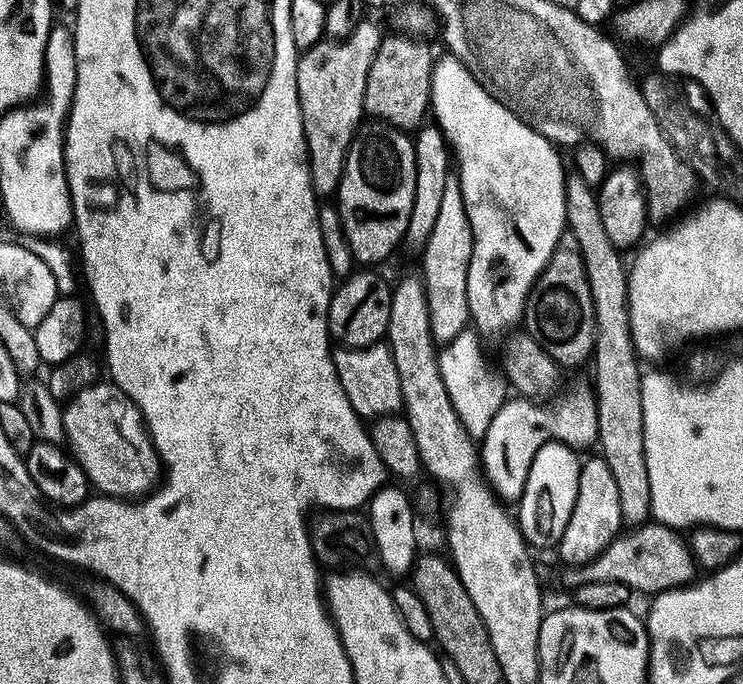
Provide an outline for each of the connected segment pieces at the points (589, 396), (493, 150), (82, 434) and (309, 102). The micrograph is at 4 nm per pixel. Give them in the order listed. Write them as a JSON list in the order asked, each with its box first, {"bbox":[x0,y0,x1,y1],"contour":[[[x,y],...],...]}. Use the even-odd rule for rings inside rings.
[{"bbox":[479,384,600,506],"contour":[[[576,384],[573,388],[565,387],[551,402],[537,402],[535,400],[512,398],[498,410],[490,430],[482,437],[482,447],[479,449],[482,461],[482,471],[488,481],[488,487],[500,497],[508,506],[519,505],[524,499],[526,482],[530,478],[530,466],[534,466],[534,458],[538,458],[538,450],[550,443],[564,444],[568,448],[575,448],[577,453],[584,454],[587,448],[595,449],[600,439],[598,430],[598,406],[596,394],[591,387]]]},{"bbox":[431,53,568,339],"contour":[[[445,53],[435,61],[432,70],[431,82],[431,113],[436,118],[437,127],[443,130],[444,137],[447,138],[449,147],[453,151],[456,163],[456,174],[460,182],[460,189],[463,190],[463,197],[466,200],[467,214],[470,218],[472,233],[475,236],[474,258],[471,259],[470,270],[467,274],[467,302],[469,319],[475,331],[485,339],[496,336],[503,337],[505,333],[515,329],[524,319],[524,312],[527,308],[529,294],[532,293],[533,286],[539,280],[546,266],[551,262],[561,238],[566,234],[568,215],[568,191],[567,177],[568,170],[565,170],[559,151],[551,141],[538,134],[532,127],[526,126],[521,119],[508,108],[502,106],[487,90],[480,84],[475,73],[470,71],[462,61],[452,53]]]},{"bbox":[63,382,161,501],"contour":[[[111,382],[95,384],[67,401],[63,413],[67,447],[99,495],[131,501],[149,495],[161,483],[160,456],[152,444],[144,415],[121,388]]]},{"bbox":[298,18,386,197],"contour":[[[365,18],[348,40],[321,42],[307,49],[300,57],[298,90],[304,137],[308,143],[308,163],[312,170],[312,187],[317,197],[335,197],[340,191],[352,139],[366,116],[364,99],[370,70],[385,38],[386,32],[371,18]]]}]

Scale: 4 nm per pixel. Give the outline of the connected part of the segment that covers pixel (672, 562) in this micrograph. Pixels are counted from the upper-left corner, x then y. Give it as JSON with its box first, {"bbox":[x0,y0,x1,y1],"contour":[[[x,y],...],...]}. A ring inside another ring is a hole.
{"bbox":[564,522,698,596],"contour":[[[649,522],[622,534],[592,563],[567,569],[564,580],[575,590],[593,582],[622,582],[633,592],[657,596],[695,583],[698,565],[687,541],[675,529]]]}

